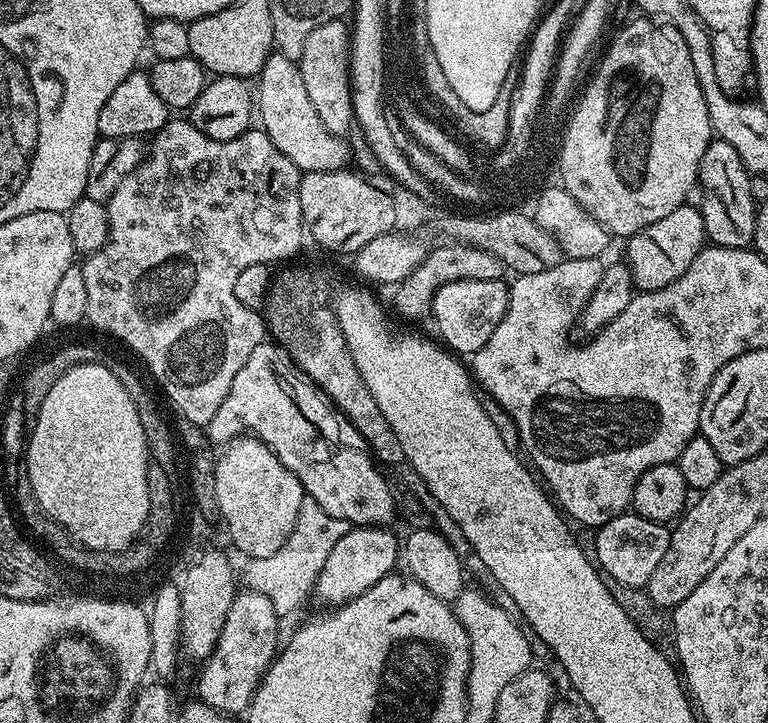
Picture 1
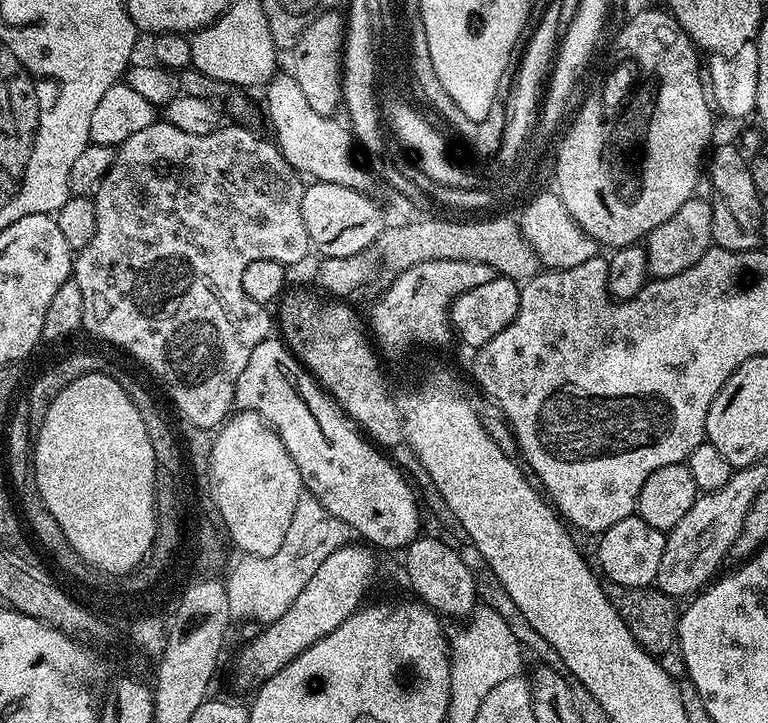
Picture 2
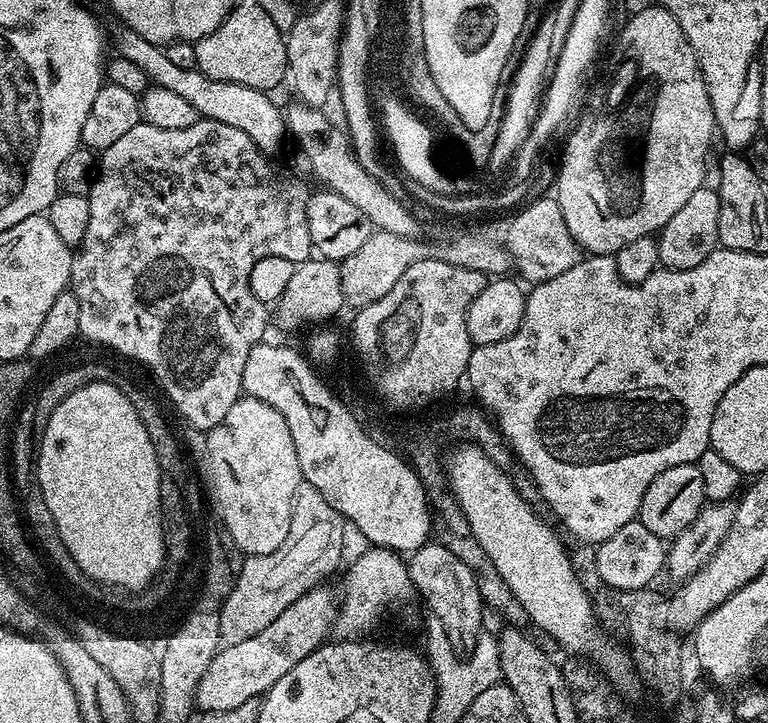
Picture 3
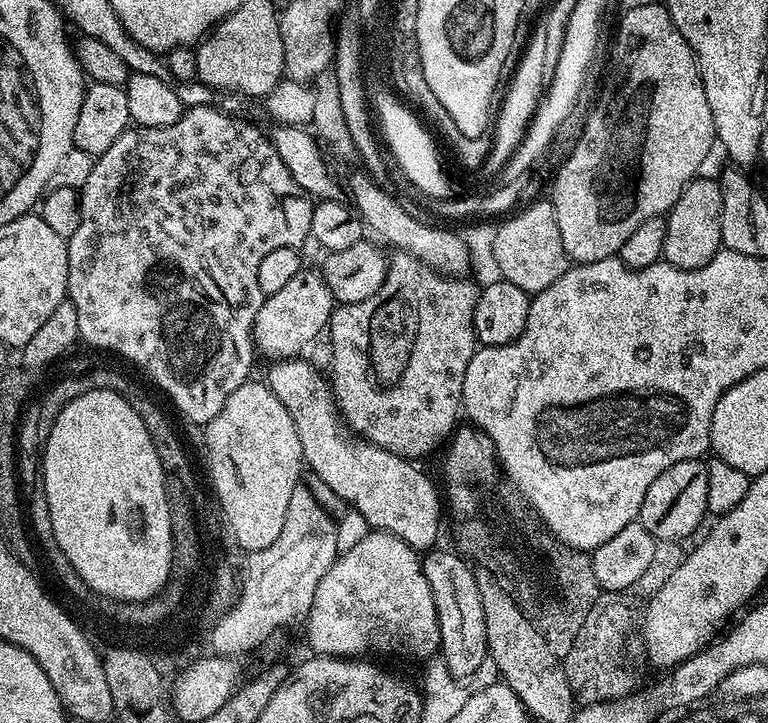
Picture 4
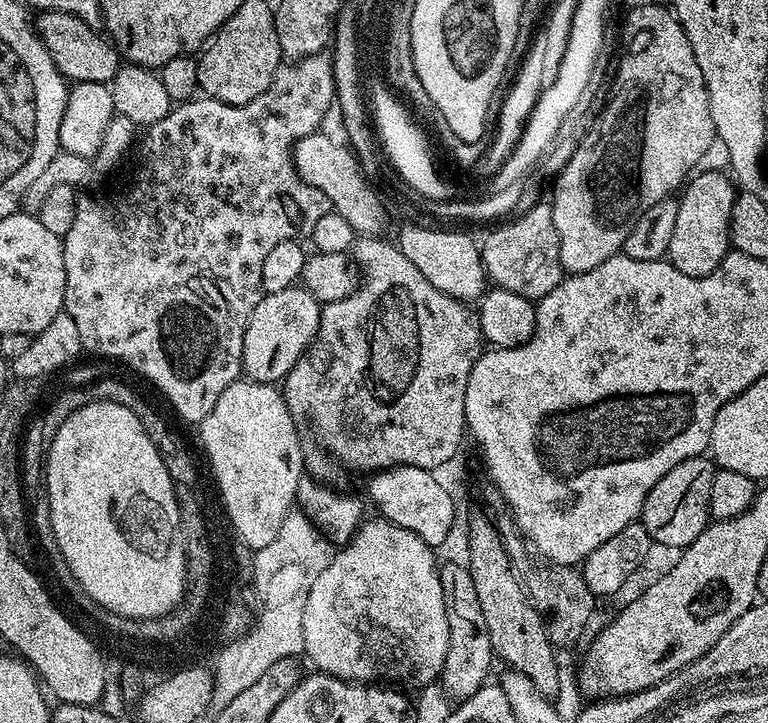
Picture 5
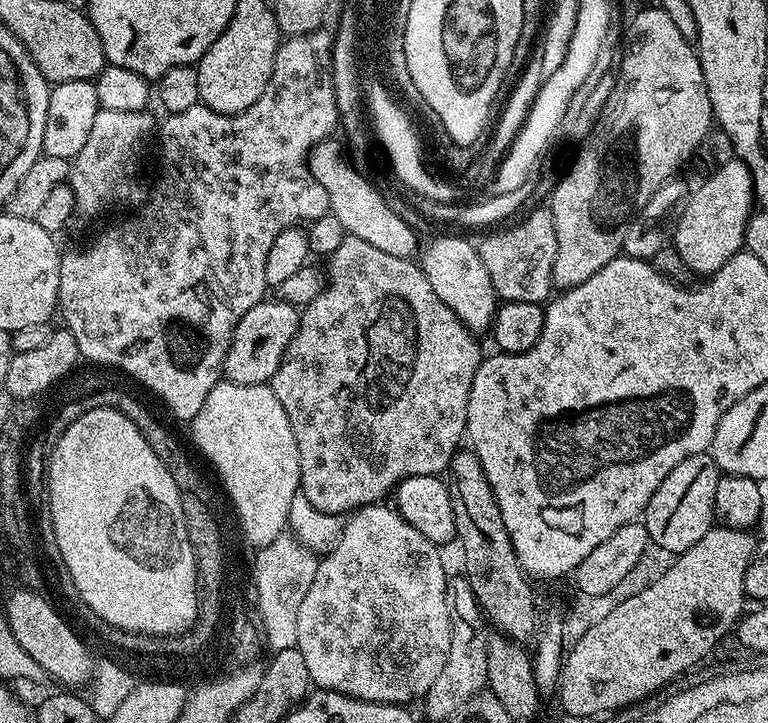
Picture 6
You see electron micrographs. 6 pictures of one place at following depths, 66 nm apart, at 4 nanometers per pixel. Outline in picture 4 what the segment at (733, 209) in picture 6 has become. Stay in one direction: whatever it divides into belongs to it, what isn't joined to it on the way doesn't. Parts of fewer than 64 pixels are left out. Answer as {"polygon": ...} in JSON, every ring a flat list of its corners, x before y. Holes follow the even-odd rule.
{"polygon":[[694,179,682,190,682,198,666,214,664,226,663,259,669,264,694,270,706,266,714,254,721,251,720,219,722,218,722,194,715,180]]}

